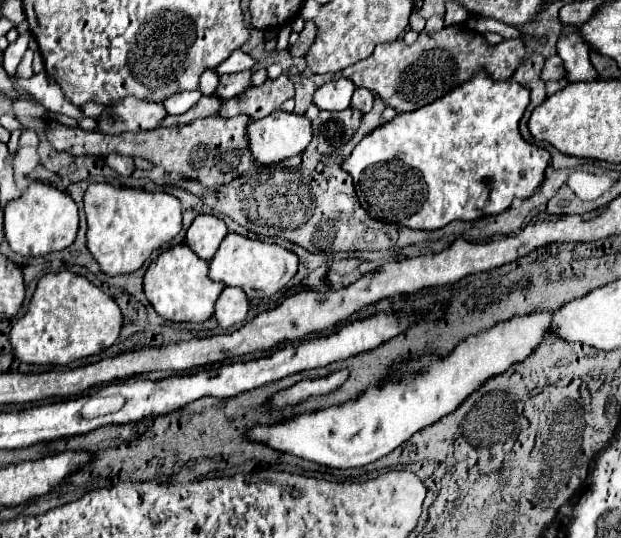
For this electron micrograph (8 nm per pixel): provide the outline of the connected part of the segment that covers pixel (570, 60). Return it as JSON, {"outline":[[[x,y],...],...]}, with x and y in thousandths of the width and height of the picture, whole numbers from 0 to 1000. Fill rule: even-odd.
{"outline":[[[907,50],[900,80],[897,80],[897,99],[907,110],[910,121],[910,147],[916,154],[926,151],[955,151],[961,147],[961,132],[955,128],[948,110],[950,91],[939,72],[932,72],[932,61],[926,50]]]}

